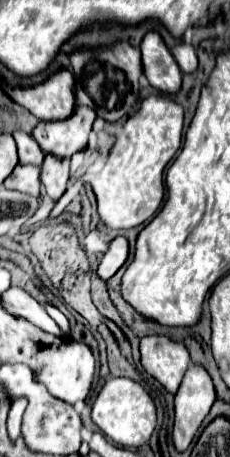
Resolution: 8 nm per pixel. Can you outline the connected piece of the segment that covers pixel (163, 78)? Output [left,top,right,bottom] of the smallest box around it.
[141,33,181,95]

